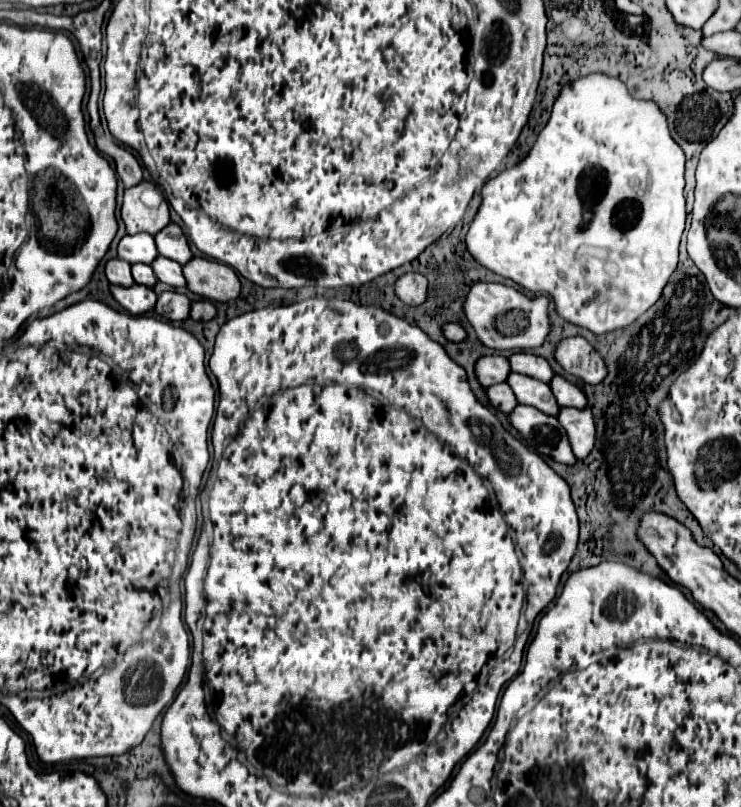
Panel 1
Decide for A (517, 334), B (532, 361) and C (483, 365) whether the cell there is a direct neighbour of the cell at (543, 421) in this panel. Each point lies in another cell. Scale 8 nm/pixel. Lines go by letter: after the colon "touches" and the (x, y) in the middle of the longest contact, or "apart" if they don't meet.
A: apart
B: apart
C: apart

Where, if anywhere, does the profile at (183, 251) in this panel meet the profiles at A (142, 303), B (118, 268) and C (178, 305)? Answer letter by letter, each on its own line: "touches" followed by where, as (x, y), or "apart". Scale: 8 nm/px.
A: apart
B: apart
C: apart

